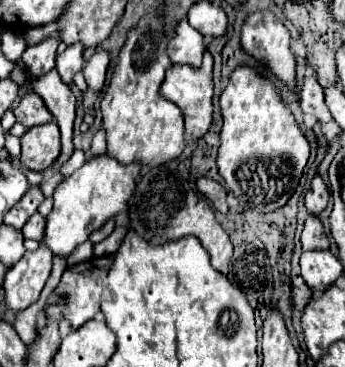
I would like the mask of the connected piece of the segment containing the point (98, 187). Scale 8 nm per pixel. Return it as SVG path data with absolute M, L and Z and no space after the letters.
M106 155L88 159L78 171L74 171L56 187L54 209L46 217L46 229L40 243L46 245L56 257L68 259L80 243L88 241L90 235L102 229L108 219L116 217L126 209L138 173L140 173L138 163L120 165L118 161Z

